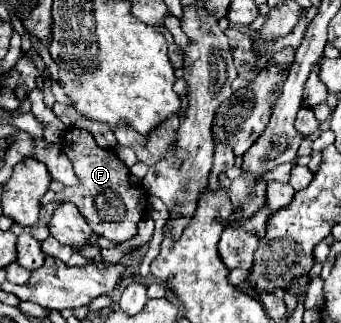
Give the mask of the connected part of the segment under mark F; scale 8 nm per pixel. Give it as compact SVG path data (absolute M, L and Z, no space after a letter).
M77 127L67 129L65 139L63 139L63 151L71 159L73 169L77 171L79 185L65 187L59 193L49 191L41 199L41 203L47 205L51 201L71 201L79 207L87 225L97 235L101 235L113 243L129 241L137 235L137 223L145 217L147 193L145 193L145 189L129 183L129 169L125 167L125 163L121 163L117 159L117 155L111 149L101 149L97 145L87 145L87 143L95 143L95 139L89 131L77 129Z

